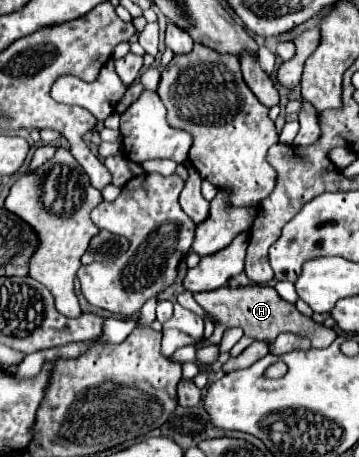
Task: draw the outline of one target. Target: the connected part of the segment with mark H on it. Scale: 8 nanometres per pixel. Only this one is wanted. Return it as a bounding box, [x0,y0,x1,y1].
[194,284,336,350]

